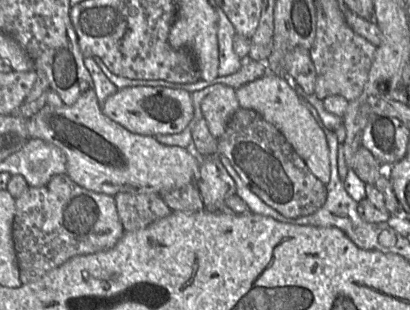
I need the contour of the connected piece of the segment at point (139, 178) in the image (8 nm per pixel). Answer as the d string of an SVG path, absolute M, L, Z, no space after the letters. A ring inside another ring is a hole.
M94 88L81 93L75 104L60 107L46 104L28 118L32 139L42 139L60 149L66 157L66 174L77 185L97 193L115 196L121 192L161 194L167 190L197 183L200 158L192 150L159 143L155 137L135 134L107 117L100 107Z

